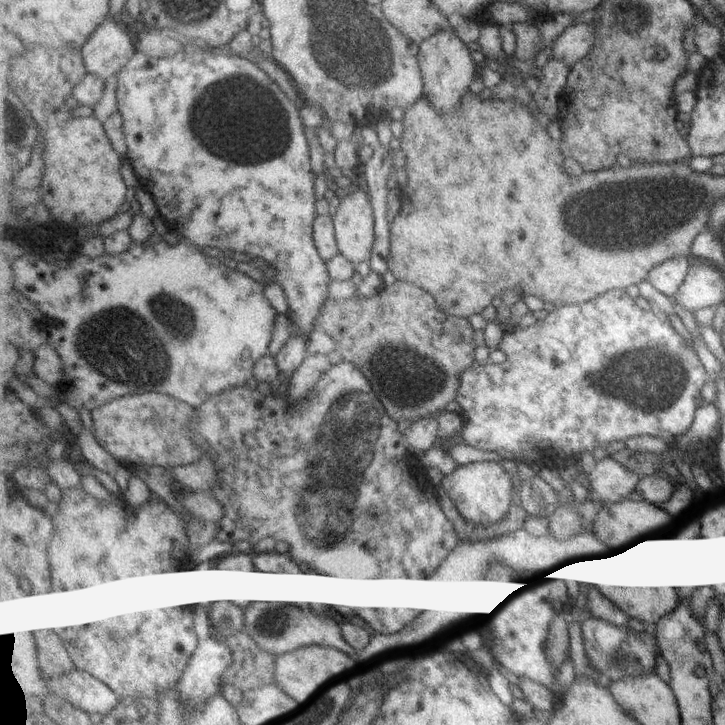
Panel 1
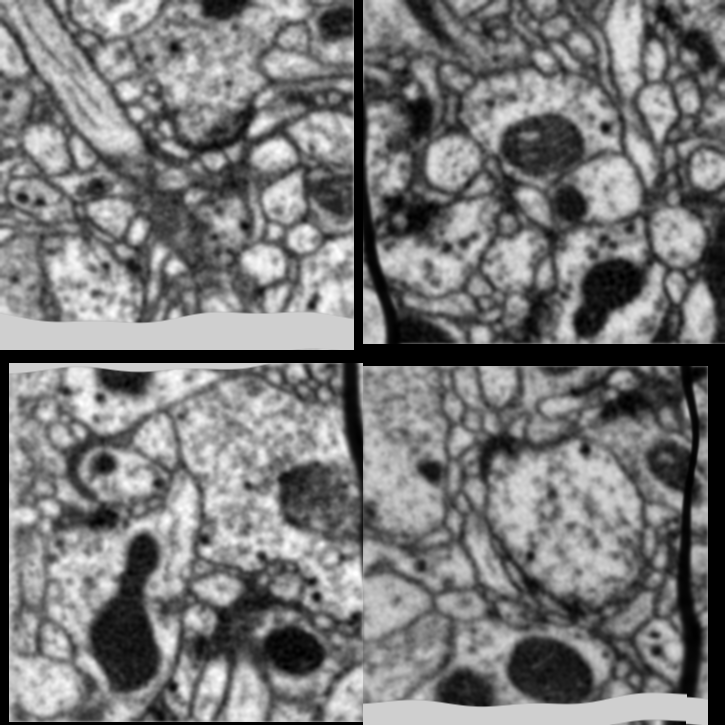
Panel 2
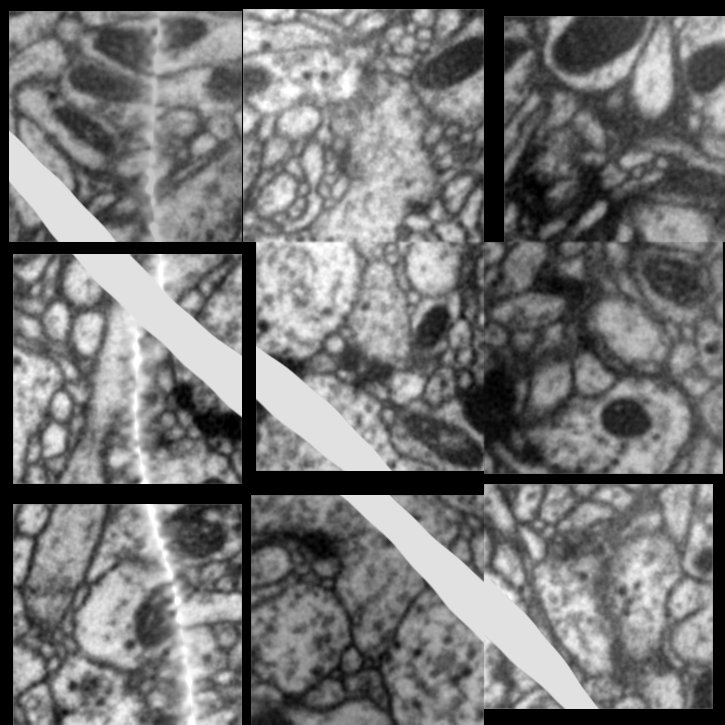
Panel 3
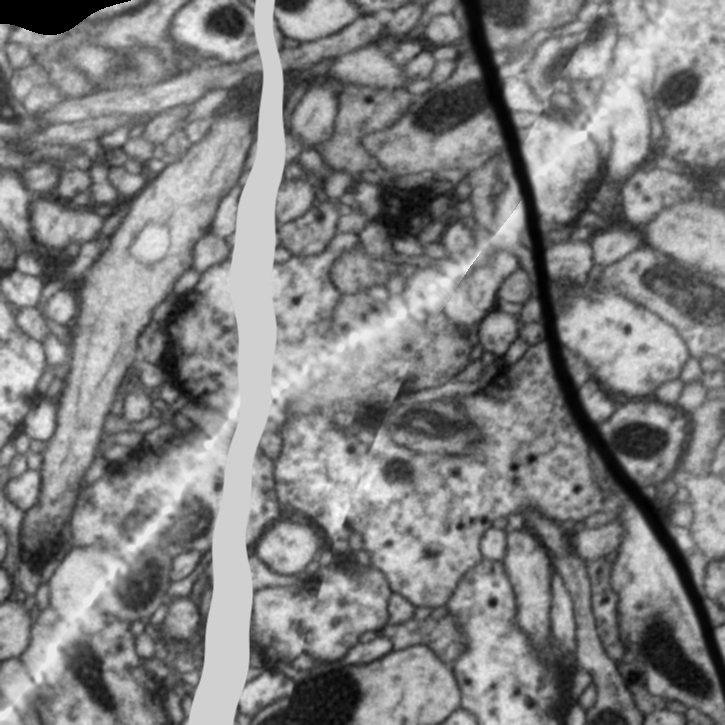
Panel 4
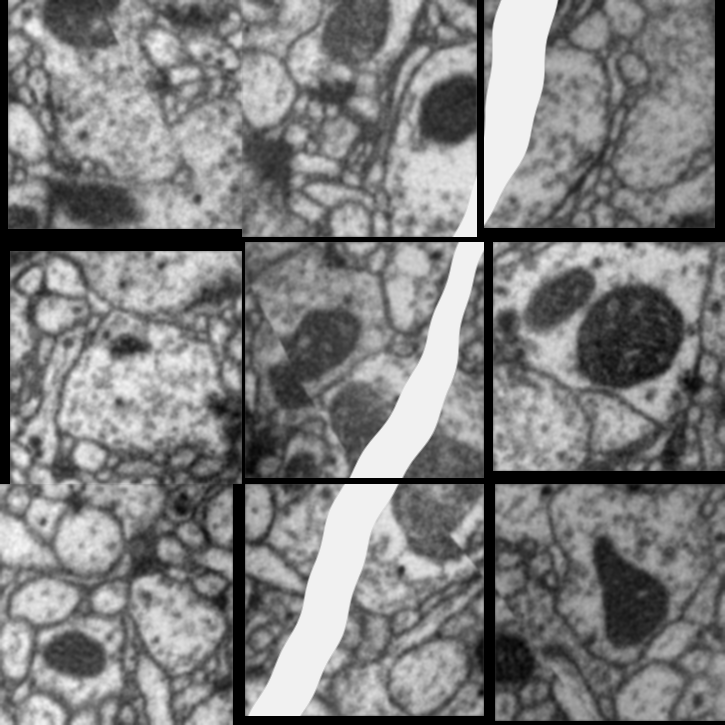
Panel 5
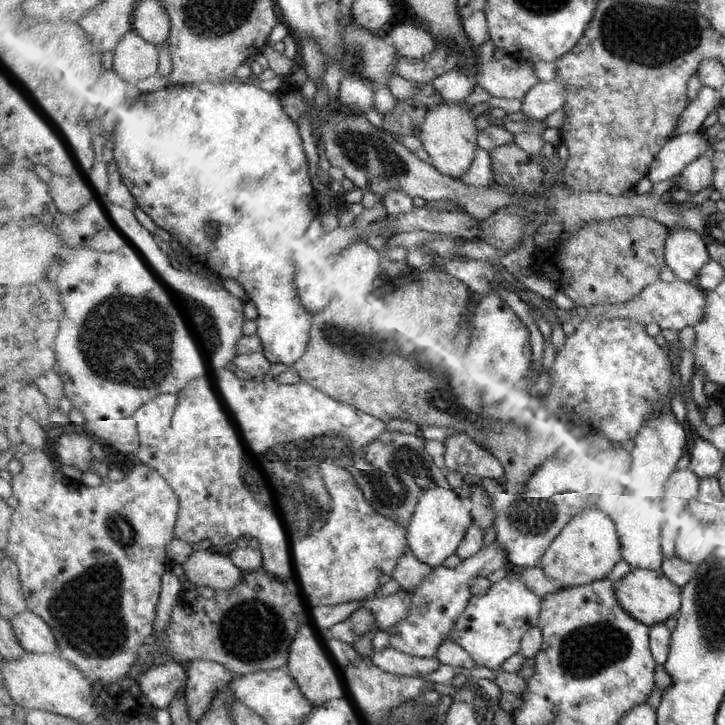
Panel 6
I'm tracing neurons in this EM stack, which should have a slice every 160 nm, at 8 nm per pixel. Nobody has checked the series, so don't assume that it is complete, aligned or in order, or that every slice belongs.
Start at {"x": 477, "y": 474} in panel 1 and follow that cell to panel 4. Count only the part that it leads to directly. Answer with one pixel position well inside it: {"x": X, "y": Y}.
{"x": 287, "y": 546}

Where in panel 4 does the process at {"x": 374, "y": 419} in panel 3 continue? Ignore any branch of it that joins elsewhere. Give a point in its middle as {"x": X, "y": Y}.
{"x": 421, "y": 515}

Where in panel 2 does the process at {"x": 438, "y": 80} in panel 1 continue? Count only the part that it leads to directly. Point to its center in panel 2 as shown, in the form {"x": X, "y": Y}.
{"x": 45, "y": 142}

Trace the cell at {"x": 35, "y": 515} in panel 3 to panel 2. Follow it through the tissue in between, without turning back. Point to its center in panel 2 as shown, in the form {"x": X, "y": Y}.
{"x": 656, "y": 102}

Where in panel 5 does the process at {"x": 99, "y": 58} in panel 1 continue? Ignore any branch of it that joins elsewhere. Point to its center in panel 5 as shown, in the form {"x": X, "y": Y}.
{"x": 626, "y": 14}

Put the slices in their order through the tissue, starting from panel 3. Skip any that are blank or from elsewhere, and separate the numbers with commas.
3, 4, 2, 6, 5, 1

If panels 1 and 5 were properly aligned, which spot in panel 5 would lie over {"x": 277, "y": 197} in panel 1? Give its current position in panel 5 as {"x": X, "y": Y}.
{"x": 419, "y": 191}

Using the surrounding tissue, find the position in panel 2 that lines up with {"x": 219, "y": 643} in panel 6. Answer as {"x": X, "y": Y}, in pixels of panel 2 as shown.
{"x": 248, "y": 669}

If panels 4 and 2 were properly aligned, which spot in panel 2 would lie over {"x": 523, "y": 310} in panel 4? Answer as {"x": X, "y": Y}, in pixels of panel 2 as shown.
{"x": 619, "y": 686}

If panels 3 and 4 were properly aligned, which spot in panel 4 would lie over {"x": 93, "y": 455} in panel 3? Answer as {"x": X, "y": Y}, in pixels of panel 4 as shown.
{"x": 78, "y": 435}

